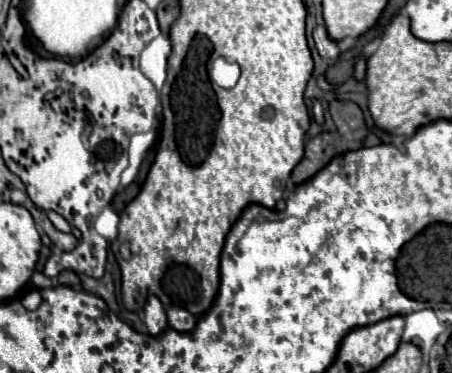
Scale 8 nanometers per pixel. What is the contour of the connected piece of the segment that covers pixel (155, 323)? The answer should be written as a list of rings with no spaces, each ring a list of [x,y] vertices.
[[[149,296],[147,304],[145,304],[145,326],[151,336],[159,336],[163,330],[167,330],[165,310],[155,296]]]

